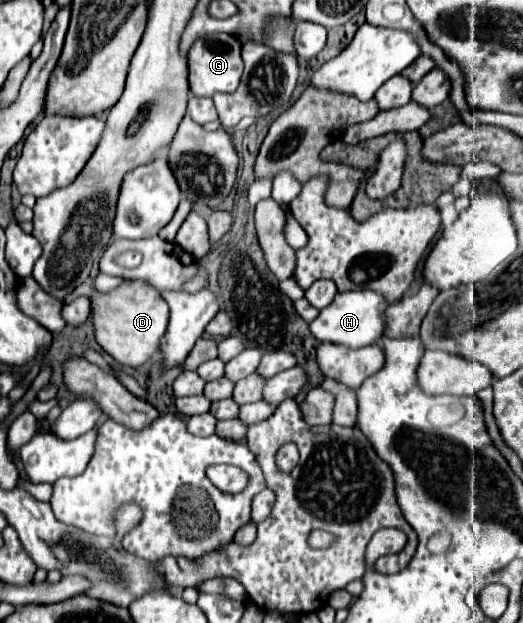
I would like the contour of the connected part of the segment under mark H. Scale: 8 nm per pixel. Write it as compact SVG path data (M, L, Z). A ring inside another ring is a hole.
M355 290L355 292L337 292L335 300L319 312L319 316L309 324L313 336L319 342L345 344L349 348L363 348L377 342L385 332L385 306L387 300L373 290Z

